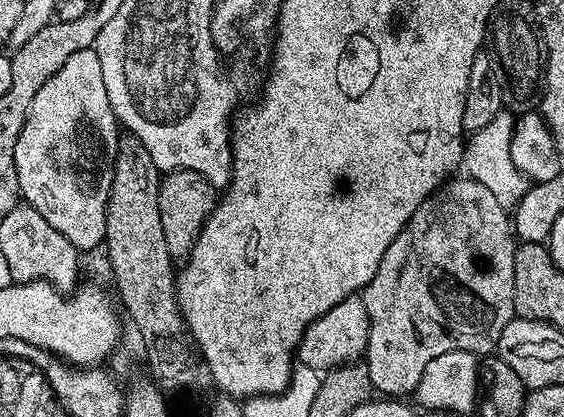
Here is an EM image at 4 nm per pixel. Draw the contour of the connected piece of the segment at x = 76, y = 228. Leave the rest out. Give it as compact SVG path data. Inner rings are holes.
M85 48L72 54L32 98L32 106L26 115L20 138L16 142L16 174L21 199L32 205L52 226L60 230L68 242L79 250L94 248L106 238L106 207L114 177L114 159L118 149L120 125L108 102L108 90L104 90L104 73L100 71L100 58L93 48Z

